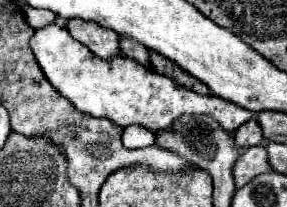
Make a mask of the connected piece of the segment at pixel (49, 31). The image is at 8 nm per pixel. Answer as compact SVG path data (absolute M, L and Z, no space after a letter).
M49 24L35 30L35 36L31 38L31 50L51 86L79 112L95 118L109 118L123 128L129 124L139 124L151 132L159 132L169 128L169 124L183 114L211 114L225 130L235 132L241 124L253 118L253 112L237 108L237 104L229 104L229 100L183 88L173 78L149 70L127 56L101 60L93 56L93 52L89 52L89 48L85 48L81 42L73 40L59 24Z

